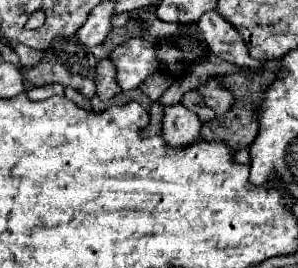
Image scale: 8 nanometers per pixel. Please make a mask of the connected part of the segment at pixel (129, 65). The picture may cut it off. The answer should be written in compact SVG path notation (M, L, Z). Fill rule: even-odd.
M128 39L114 51L110 51L108 59L116 67L116 83L128 91L136 89L144 79L158 71L156 45L142 39Z

